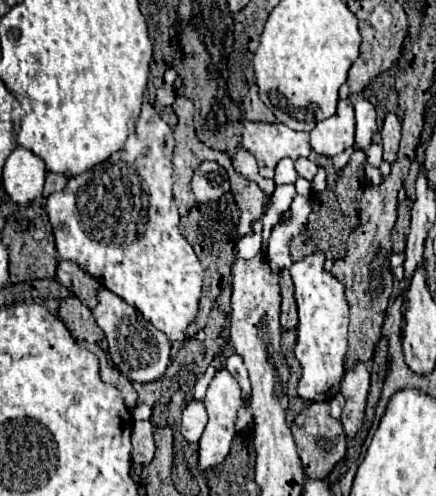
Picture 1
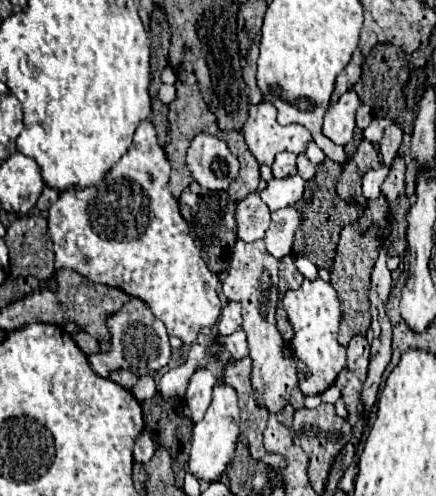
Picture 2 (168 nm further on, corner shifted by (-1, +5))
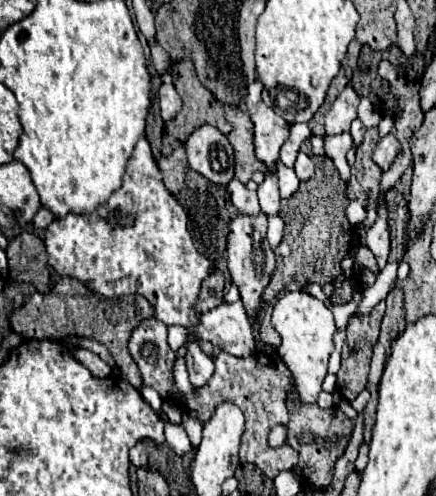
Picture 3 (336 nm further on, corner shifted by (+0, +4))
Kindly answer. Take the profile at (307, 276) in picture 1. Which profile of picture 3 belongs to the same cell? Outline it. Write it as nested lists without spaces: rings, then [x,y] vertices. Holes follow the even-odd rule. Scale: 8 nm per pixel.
[[[290,291],[274,305],[272,327],[282,337],[282,343],[276,351],[294,375],[294,391],[298,393],[300,403],[316,403],[316,397],[322,389],[322,381],[328,371],[330,353],[334,351],[336,325],[330,307],[326,307],[324,301],[314,299],[306,291]]]

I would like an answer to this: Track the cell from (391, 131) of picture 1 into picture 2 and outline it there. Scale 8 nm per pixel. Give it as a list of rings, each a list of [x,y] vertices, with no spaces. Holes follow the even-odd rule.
[[[393,122],[391,126],[385,128],[385,134],[383,134],[381,142],[379,142],[381,144],[381,156],[383,156],[383,162],[387,166],[391,166],[393,160],[397,158],[397,152],[399,152],[401,142],[403,142],[403,130],[401,130],[399,124]]]

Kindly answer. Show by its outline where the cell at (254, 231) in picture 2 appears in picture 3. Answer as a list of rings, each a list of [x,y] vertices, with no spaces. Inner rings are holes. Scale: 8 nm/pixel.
[[[236,177],[228,183],[228,191],[230,191],[232,203],[234,203],[238,213],[250,213],[250,215],[260,213],[256,191],[248,191]]]

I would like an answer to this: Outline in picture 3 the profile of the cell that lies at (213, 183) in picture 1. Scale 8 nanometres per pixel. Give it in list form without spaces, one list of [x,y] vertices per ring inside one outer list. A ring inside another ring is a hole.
[[[198,127],[186,141],[186,153],[188,165],[212,183],[226,185],[234,177],[234,151],[218,127]]]

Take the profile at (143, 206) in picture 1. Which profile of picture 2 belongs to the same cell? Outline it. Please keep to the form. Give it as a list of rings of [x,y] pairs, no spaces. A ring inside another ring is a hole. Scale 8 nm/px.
[[[143,120],[137,130],[135,130],[135,136],[133,136],[133,144],[129,148],[129,152],[105,174],[105,178],[97,184],[97,186],[89,186],[89,188],[69,188],[69,190],[63,190],[59,194],[59,200],[49,208],[49,214],[47,214],[47,220],[49,220],[49,236],[51,236],[51,242],[53,242],[53,250],[55,250],[55,268],[73,268],[77,270],[81,276],[85,276],[87,280],[91,282],[101,282],[101,284],[109,284],[113,288],[119,288],[123,290],[125,294],[129,296],[137,296],[141,298],[153,312],[155,318],[159,318],[165,326],[167,326],[167,332],[181,338],[183,344],[193,344],[199,330],[203,326],[215,326],[217,320],[219,320],[219,314],[221,314],[221,302],[219,302],[219,296],[217,296],[217,284],[219,284],[219,278],[207,268],[207,264],[201,260],[201,254],[199,254],[199,248],[193,244],[193,238],[191,238],[191,232],[189,232],[189,226],[187,222],[181,218],[179,214],[179,204],[177,200],[173,198],[173,194],[169,192],[169,174],[171,174],[171,164],[167,160],[167,154],[163,150],[163,146],[159,144],[159,138],[157,138],[157,130],[153,126],[151,120]]]

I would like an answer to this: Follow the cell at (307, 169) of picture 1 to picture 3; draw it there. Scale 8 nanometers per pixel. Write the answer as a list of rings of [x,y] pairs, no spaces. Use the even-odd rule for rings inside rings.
[[[304,151],[298,153],[298,159],[294,163],[294,171],[296,171],[300,181],[306,181],[306,179],[310,179],[314,175],[314,163],[312,163],[312,159]]]

